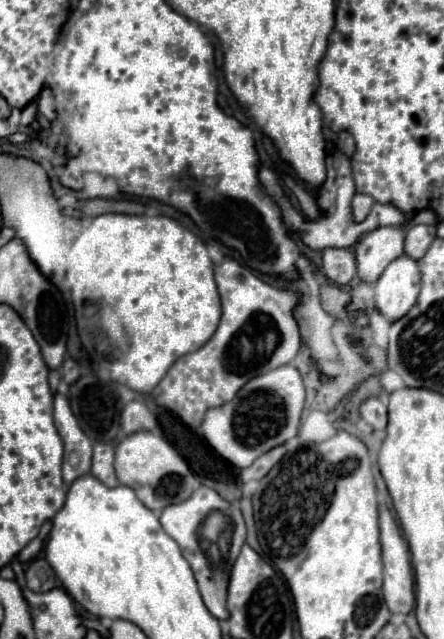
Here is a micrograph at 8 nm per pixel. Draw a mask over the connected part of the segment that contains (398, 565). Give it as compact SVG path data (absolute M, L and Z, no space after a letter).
M379 506L379 534L383 554L383 594L391 612L411 612L415 606L413 570L407 544L387 506Z

